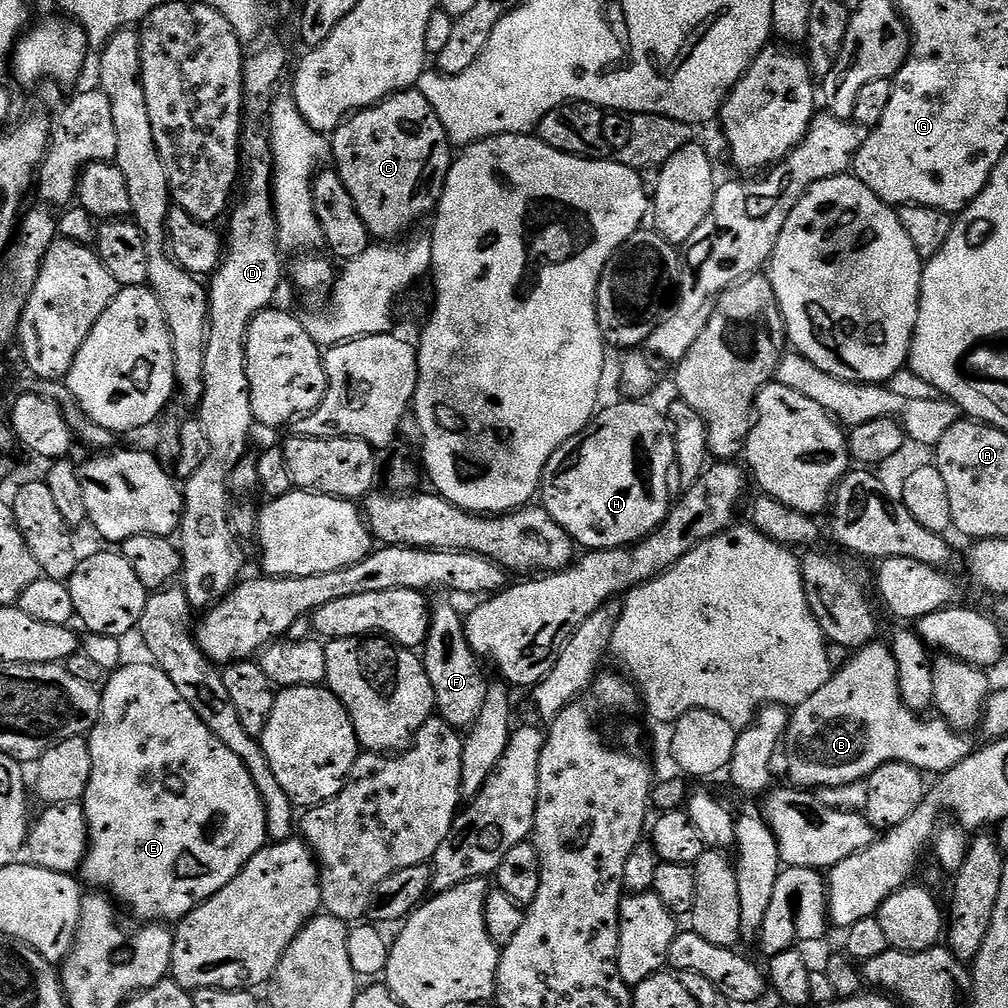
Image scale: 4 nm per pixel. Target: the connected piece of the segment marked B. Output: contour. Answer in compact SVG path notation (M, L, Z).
M873 642L859 649L846 664L835 669L818 694L810 694L806 702L791 709L782 741L782 760L784 756L784 768L788 771L787 783L800 790L838 788L867 781L874 770L887 764L909 764L922 774L943 774L949 768L958 766L958 762L962 762L974 750L969 737L951 728L945 720L924 719L928 718L912 712L900 701L898 666L892 657L891 647L887 643Z

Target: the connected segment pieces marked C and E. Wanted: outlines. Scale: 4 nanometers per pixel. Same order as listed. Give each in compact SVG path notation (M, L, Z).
M405 90L395 92L394 95L389 96L388 99L381 100L378 104L373 104L371 108L357 111L355 114L349 116L335 132L331 133L330 156L336 159L334 171L342 178L346 190L350 190L350 198L354 198L354 206L358 206L358 214L362 218L362 222L366 222L368 233L377 241L392 242L397 238L403 237L405 234L411 233L413 229L419 225L416 223L418 223L423 216L431 217L433 213L435 213L436 205L440 203L440 195L444 193L444 183L448 177L448 172L452 169L454 145L452 141L448 139L448 135L442 126L442 122L438 118L438 114L434 114L430 102L426 102L426 98L422 98L419 90Z
M146 662L146 664L127 664L128 663L125 663L123 666L115 669L115 671L107 677L106 683L103 685L102 695L100 698L100 717L98 718L98 722L92 727L90 735L87 737L88 750L90 754L90 780L86 786L86 790L84 791L82 807L84 809L84 820L88 823L88 839L86 841L84 860L80 865L78 872L82 877L83 883L87 885L89 889L99 890L101 893L107 894L117 905L125 904L125 906L137 916L137 921L179 922L183 920L185 916L191 914L193 910L199 906L199 904L206 903L210 897L214 894L218 894L218 890L222 890L222 886L226 886L231 880L233 880L233 878L244 869L246 862L250 862L250 858L254 858L254 854L258 854L265 848L270 840L267 832L267 816L264 813L263 800L259 796L259 792L255 788L254 782L251 781L251 776L247 773L246 766L244 766L239 760L238 755L231 753L230 750L228 750L226 746L218 740L215 734L207 728L205 722L202 722L202 720L198 718L198 715L194 714L189 703L187 703L185 699L178 694L177 687L170 682L170 678L167 677L167 674L160 668L156 667L156 665L152 662Z

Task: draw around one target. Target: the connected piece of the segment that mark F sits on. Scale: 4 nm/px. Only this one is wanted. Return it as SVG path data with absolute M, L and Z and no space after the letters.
M433 603L430 608L432 624L428 627L428 636L422 645L422 659L426 678L430 678L430 686L434 686L434 698L436 699L435 715L448 723L451 728L457 730L471 729L476 723L478 714L482 710L482 702L488 697L489 681L484 681L484 672L479 668L478 657L473 652L468 635L464 633L465 617L452 604Z

